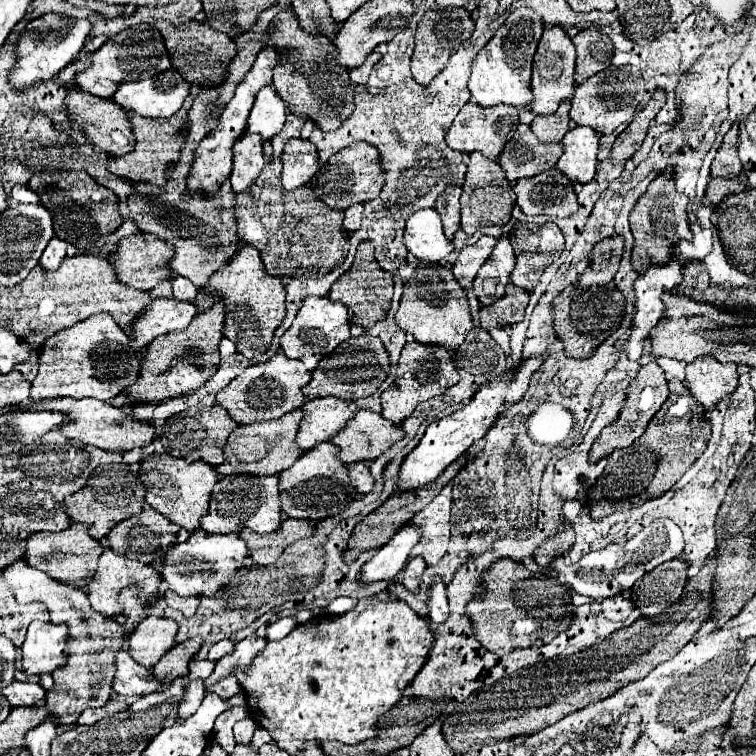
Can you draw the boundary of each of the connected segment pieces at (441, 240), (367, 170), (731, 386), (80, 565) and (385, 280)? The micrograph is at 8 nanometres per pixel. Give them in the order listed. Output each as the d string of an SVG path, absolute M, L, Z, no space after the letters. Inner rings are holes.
M421 208L405 222L403 234L407 250L423 262L445 262L453 252L453 244L445 238L441 218L435 208Z
M355 142L355 144L339 150L337 154L333 154L327 160L327 164L323 164L317 170L315 178L311 178L311 182L307 182L307 186L329 208L345 210L353 204L361 204L361 202L367 202L367 200L373 200L375 196L379 196L383 182L385 182L385 176L383 176L383 168L379 164L377 150L367 142ZM347 150L357 150L357 156L347 152Z
M697 358L687 364L687 386L695 400L709 410L737 388L737 364L721 364L715 358Z
M73 522L67 530L61 532L35 532L31 538L27 538L27 550L23 560L29 566L35 566L49 574L55 580L63 580L69 586L85 588L87 582L93 578L97 568L97 558L103 552L103 546L87 534L87 524Z
M371 242L359 244L353 266L333 282L333 286L329 290L329 298L335 302L343 302L349 310L349 322L359 324L363 328L369 328L387 316L389 302L393 298L393 274L379 268L379 264L373 256Z

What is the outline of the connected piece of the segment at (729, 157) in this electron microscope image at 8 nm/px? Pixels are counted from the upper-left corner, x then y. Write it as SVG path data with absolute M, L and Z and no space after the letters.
M737 124L723 136L723 142L711 164L711 178L735 178L741 174L743 166L737 156Z

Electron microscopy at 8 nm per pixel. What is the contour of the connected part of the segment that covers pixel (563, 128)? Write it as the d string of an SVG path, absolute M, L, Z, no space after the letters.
M569 100L561 102L555 114L537 116L531 122L531 130L539 142L559 142L569 130Z

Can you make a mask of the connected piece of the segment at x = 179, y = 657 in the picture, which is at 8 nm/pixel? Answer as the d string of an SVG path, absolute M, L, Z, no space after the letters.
M191 638L183 644L175 644L155 666L153 666L153 674L159 682L169 684L173 678L177 676L185 676L187 664L193 658L193 654L199 650L199 646L203 644L203 638Z

